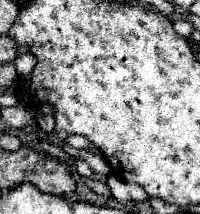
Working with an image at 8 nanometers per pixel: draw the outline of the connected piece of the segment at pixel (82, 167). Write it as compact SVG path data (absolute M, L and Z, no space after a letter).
M73 157L72 159L76 166L77 172L81 176L91 178L96 181L100 181L102 183L107 182L107 178L105 176L95 173L84 160L75 157Z

